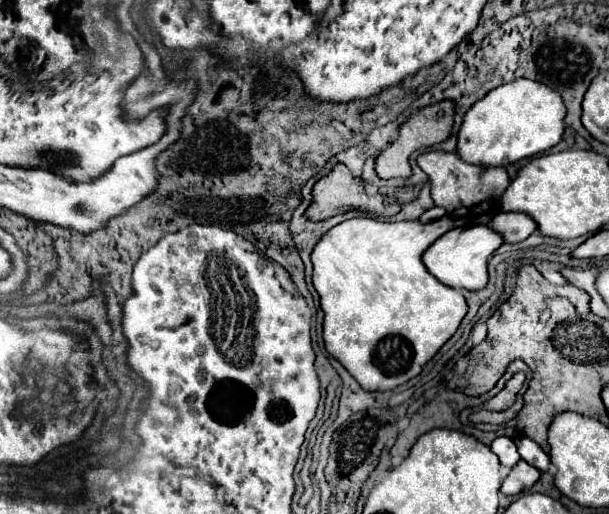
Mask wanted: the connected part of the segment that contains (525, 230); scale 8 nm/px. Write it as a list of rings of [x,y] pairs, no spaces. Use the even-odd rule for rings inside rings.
[[[497,212],[491,220],[495,232],[503,236],[505,242],[521,242],[535,232],[535,222],[521,212]]]

